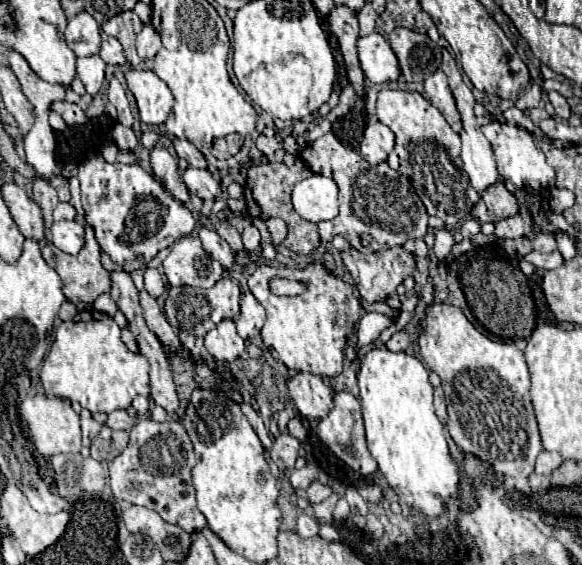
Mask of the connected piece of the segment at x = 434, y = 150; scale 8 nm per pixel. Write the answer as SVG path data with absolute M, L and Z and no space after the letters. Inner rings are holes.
M381 89L377 97L377 117L397 137L395 149L387 157L389 167L411 179L427 213L441 217L447 229L455 229L469 219L473 205L479 201L479 193L471 187L467 173L463 171L459 135L447 125L443 115L419 93Z

